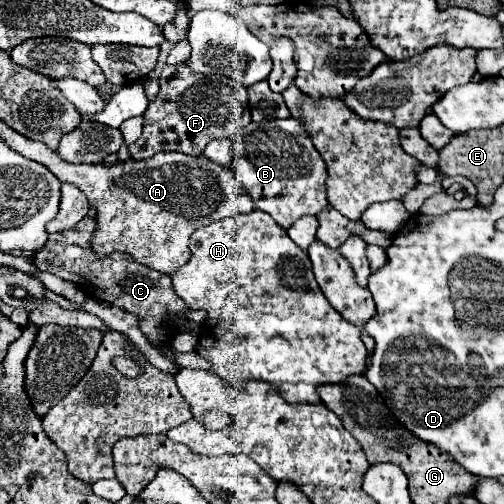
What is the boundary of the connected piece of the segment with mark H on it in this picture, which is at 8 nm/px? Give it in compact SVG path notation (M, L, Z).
M253 210L253 212L247 212L247 214L237 214L237 216L231 216L231 218L223 218L219 222L211 222L207 226L201 226L191 234L189 248L191 248L191 260L171 274L173 288L175 288L177 296L181 296L191 310L205 310L207 312L207 320L201 324L201 330L199 330L199 346L195 346L195 352L201 358L209 360L209 364L211 364L209 372L215 374L217 378L221 378L227 386L243 388L251 380L261 380L261 382L269 382L271 386L275 386L275 390L289 404L321 404L321 398L317 394L317 386L321 386L321 384L341 384L347 376L365 372L365 368L367 368L367 350L363 346L359 328L353 328L353 324L343 320L341 314L337 314L335 308L325 300L321 288L313 280L313 270L311 270L307 252L303 252L287 236L287 230L283 230L267 212Z

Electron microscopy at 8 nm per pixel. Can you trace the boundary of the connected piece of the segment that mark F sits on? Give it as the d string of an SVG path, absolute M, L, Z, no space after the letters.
M185 64L165 66L159 76L159 84L159 96L145 110L143 136L129 146L133 160L147 160L157 152L167 150L183 152L189 156L201 156L207 142L215 138L229 138L239 128L251 122L247 90L241 84L211 82L207 76L189 72Z

